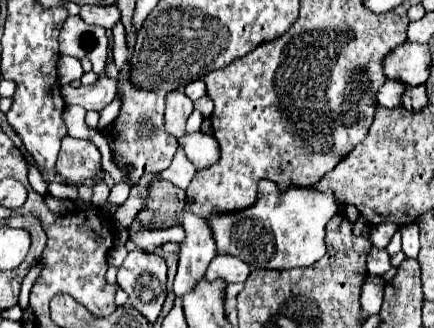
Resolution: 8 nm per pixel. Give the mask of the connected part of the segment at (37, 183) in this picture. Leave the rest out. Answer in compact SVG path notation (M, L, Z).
M25 158L25 160L26 160L26 164L28 166L28 175L31 178L31 180L29 180L29 182L30 182L30 185L32 186L33 190L35 192L38 192L38 194L40 194L40 195L46 194L48 184L43 179L39 170L33 164L31 165L31 163L29 163L29 161L26 158Z

